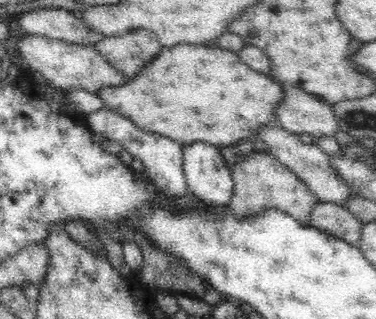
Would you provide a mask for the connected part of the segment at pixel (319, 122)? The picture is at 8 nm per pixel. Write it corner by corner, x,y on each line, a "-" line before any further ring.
281,82
281,86
286,91
284,103
278,107
278,125
290,134
310,134
316,138
334,137
337,131
341,130
336,112
333,111
332,104
321,100
317,95
306,93
303,89
287,86

